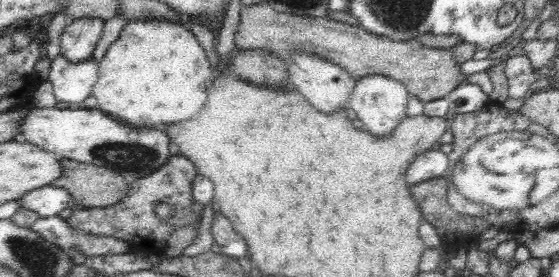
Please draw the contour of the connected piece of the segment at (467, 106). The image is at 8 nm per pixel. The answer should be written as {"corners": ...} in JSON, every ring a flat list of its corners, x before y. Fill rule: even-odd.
{"corners":[[462,83,447,94,450,106,446,117,452,120,457,114,471,113,482,108,488,101,489,95,484,93,478,84]]}

